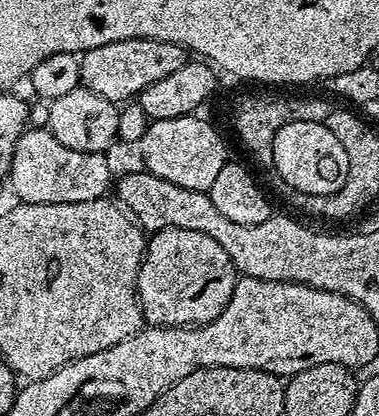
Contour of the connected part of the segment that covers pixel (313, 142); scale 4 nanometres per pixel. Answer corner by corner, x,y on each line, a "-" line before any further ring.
289,121
273,137
272,168
290,185
293,193
331,195
347,183
347,151
319,121

